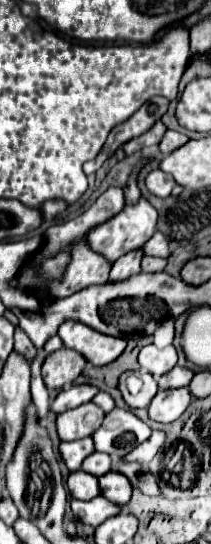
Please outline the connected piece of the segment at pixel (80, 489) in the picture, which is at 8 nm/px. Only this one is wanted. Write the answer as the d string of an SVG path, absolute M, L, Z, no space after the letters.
M76 471L76 473L70 473L68 479L66 479L66 487L70 491L70 495L74 499L80 499L80 501L90 501L94 497L100 495L100 487L98 487L98 479L88 475L86 471Z

